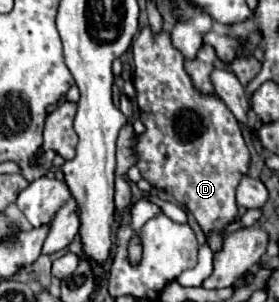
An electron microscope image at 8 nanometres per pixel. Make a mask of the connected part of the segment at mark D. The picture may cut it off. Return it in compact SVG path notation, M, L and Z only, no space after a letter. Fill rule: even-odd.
M151 28L141 30L133 42L133 58L139 118L147 126L137 144L137 168L145 180L169 192L195 216L209 236L211 250L217 252L225 236L223 228L237 218L235 188L249 170L249 150L239 122L225 102L195 90L183 68L183 54L171 46L169 32L155 36Z

